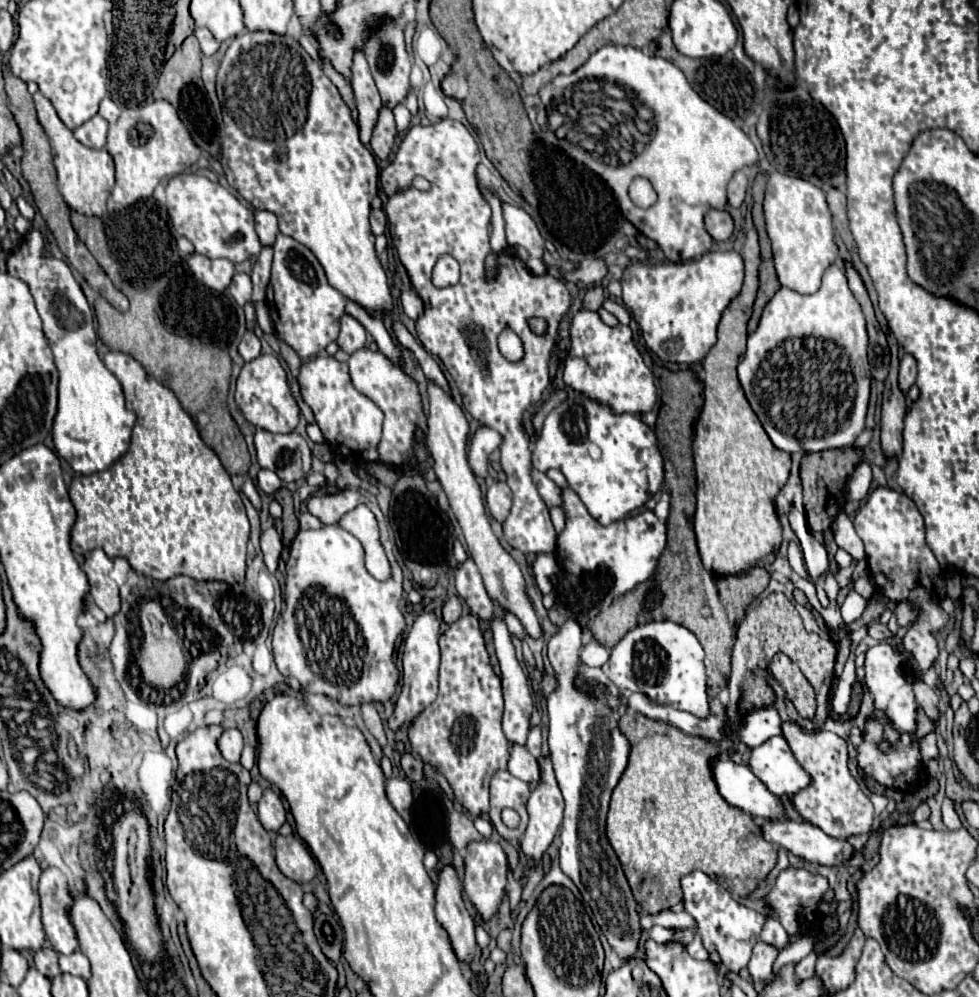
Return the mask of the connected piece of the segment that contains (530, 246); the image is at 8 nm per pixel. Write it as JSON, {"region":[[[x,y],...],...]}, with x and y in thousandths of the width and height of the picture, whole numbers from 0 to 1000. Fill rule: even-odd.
{"region":[[[513,205],[515,223],[517,223],[517,241],[523,247],[533,247],[541,253],[541,261],[537,263],[537,269],[545,275],[558,275],[558,265],[554,261],[554,237],[541,219],[541,215],[533,209]]]}

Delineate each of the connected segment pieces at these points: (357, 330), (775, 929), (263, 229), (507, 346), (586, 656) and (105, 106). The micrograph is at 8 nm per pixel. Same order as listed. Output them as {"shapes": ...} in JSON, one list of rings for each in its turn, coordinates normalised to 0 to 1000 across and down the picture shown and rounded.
{"shapes":[[[[351,315],[347,321],[347,337],[345,337],[345,347],[353,353],[360,355],[366,349],[370,349],[374,345],[374,331],[372,327],[362,321],[360,317]]],[[[787,919],[787,921],[782,921],[782,925],[780,925],[780,931],[778,931],[778,939],[776,939],[780,945],[784,945],[784,947],[791,947],[793,951],[801,951],[803,949],[803,943],[805,943],[805,935],[799,931],[799,927],[797,927],[797,923],[795,921],[791,921],[791,919]]],[[[261,211],[259,217],[261,217],[261,233],[266,237],[266,243],[270,247],[278,247],[282,235],[284,235],[282,217],[278,213],[274,213],[274,211]]],[[[521,331],[513,333],[513,337],[509,339],[509,349],[511,349],[511,353],[513,353],[519,361],[531,361],[531,359],[533,359],[533,343],[531,343],[529,337],[525,337],[525,333],[521,333]]],[[[605,642],[592,656],[592,660],[599,668],[615,668],[621,662],[621,658],[623,658],[623,652],[617,650],[615,646],[611,646],[609,642]]],[[[106,98],[104,102],[102,102],[102,112],[100,112],[104,118],[108,118],[112,124],[114,122],[118,122],[121,120],[121,116],[123,116],[123,108],[114,102],[114,98]]]]}

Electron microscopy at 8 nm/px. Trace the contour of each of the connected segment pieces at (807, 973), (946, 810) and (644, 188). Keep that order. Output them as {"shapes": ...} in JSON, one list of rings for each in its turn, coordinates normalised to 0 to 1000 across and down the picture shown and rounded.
{"shapes":[[[[825,957],[821,963],[817,963],[813,967],[813,979],[815,983],[821,983],[821,981],[827,981],[831,977],[831,971],[834,971],[834,963],[836,963],[836,957]]],[[[967,799],[963,802],[961,815],[965,828],[970,832],[978,832],[983,829],[983,824],[974,811],[974,804]]],[[[648,179],[644,185],[644,199],[654,209],[664,209],[670,203],[670,193],[662,179]]]]}

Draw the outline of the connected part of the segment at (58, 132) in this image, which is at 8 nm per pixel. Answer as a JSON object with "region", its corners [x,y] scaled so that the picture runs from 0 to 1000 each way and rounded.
{"region":[[[41,92],[35,94],[39,120],[51,140],[53,146],[54,164],[59,171],[59,191],[63,193],[67,205],[88,217],[102,217],[108,211],[108,201],[112,197],[112,191],[116,187],[116,162],[114,156],[108,150],[96,150],[82,144],[74,130],[67,128],[67,124],[59,118],[53,102],[45,98]]]}

